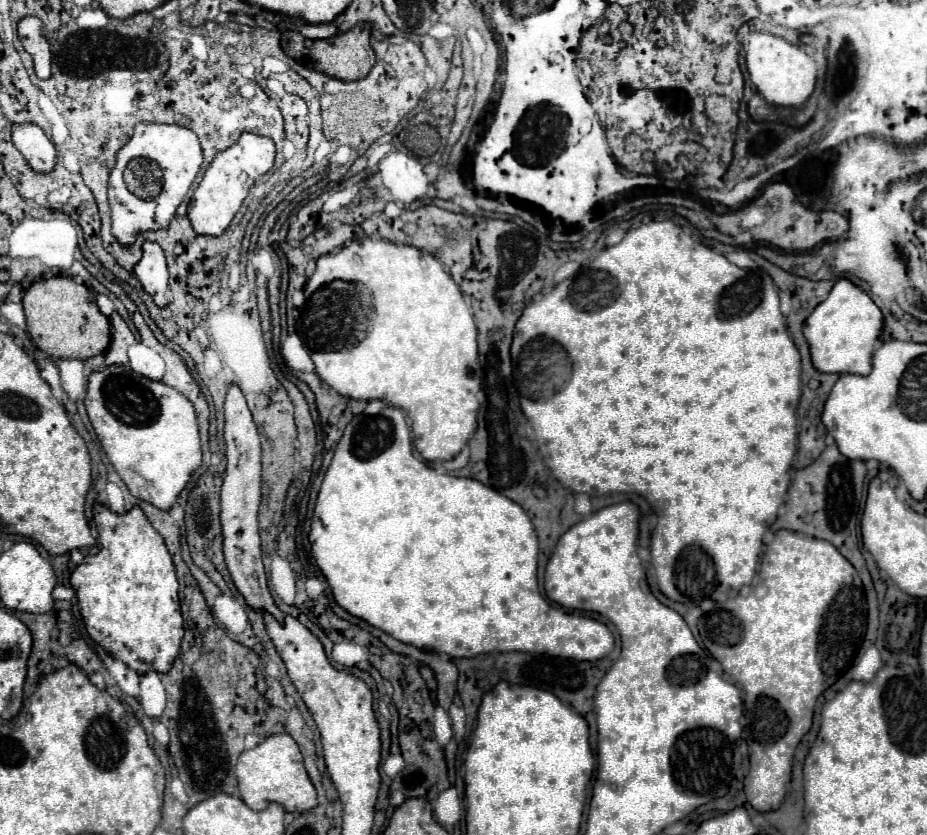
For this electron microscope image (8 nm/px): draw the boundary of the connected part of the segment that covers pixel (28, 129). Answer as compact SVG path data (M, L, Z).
M12 124L12 142L24 154L30 168L36 172L50 172L56 166L56 146L38 124Z

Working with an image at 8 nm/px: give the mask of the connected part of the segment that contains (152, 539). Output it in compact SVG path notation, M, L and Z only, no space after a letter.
M96 504L94 520L100 534L100 552L88 554L70 576L86 630L98 646L128 668L168 672L184 636L172 556L138 506L120 516Z

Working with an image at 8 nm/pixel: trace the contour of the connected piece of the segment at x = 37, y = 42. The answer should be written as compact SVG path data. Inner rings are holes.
M26 16L18 23L18 36L28 54L34 56L38 78L50 78L50 46L42 34L42 21L36 16Z

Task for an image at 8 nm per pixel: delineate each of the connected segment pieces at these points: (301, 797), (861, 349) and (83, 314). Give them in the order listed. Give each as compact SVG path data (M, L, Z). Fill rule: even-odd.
M288 734L268 736L256 748L242 752L236 764L236 778L238 778L240 798L252 810L264 810L268 802L278 802L286 808L286 812L302 814L302 812L312 810L318 804L314 784L310 782L308 772L302 764L300 748L294 742L294 738Z
M840 278L828 298L820 302L804 324L804 338L808 340L814 368L820 372L860 374L868 376L872 370L874 346L882 334L884 318L874 300L848 278Z
M52 276L34 282L26 290L22 304L28 320L30 338L40 350L44 350L48 356L56 360L88 360L92 356L104 354L104 350L110 344L110 320L100 312L96 296L90 292L90 288L74 282L72 278Z

